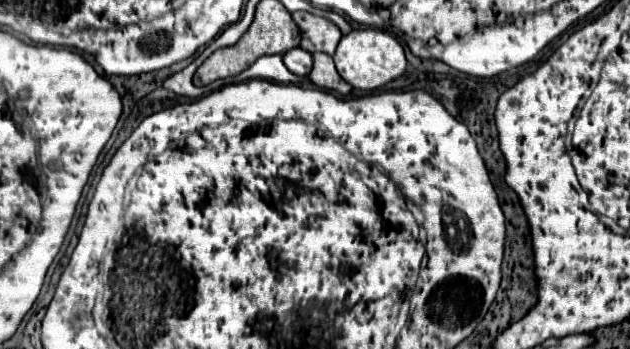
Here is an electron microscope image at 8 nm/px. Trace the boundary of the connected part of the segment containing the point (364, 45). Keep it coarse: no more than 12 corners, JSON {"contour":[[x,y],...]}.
{"contour":[[351,30],[333,56],[343,80],[375,90],[407,68],[397,38]]}

